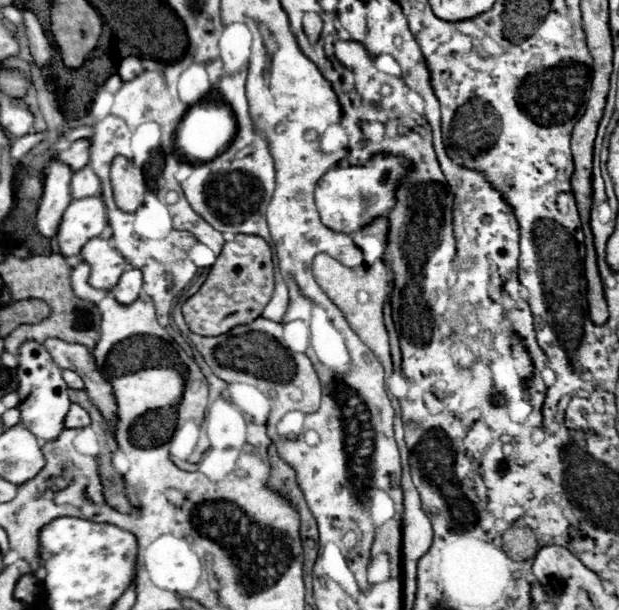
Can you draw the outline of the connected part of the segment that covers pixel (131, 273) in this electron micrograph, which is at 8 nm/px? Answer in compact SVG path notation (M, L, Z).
M127 268L123 272L123 276L119 278L117 286L113 288L113 296L119 304L133 304L139 294L141 294L141 284L143 284L143 276L137 268Z

